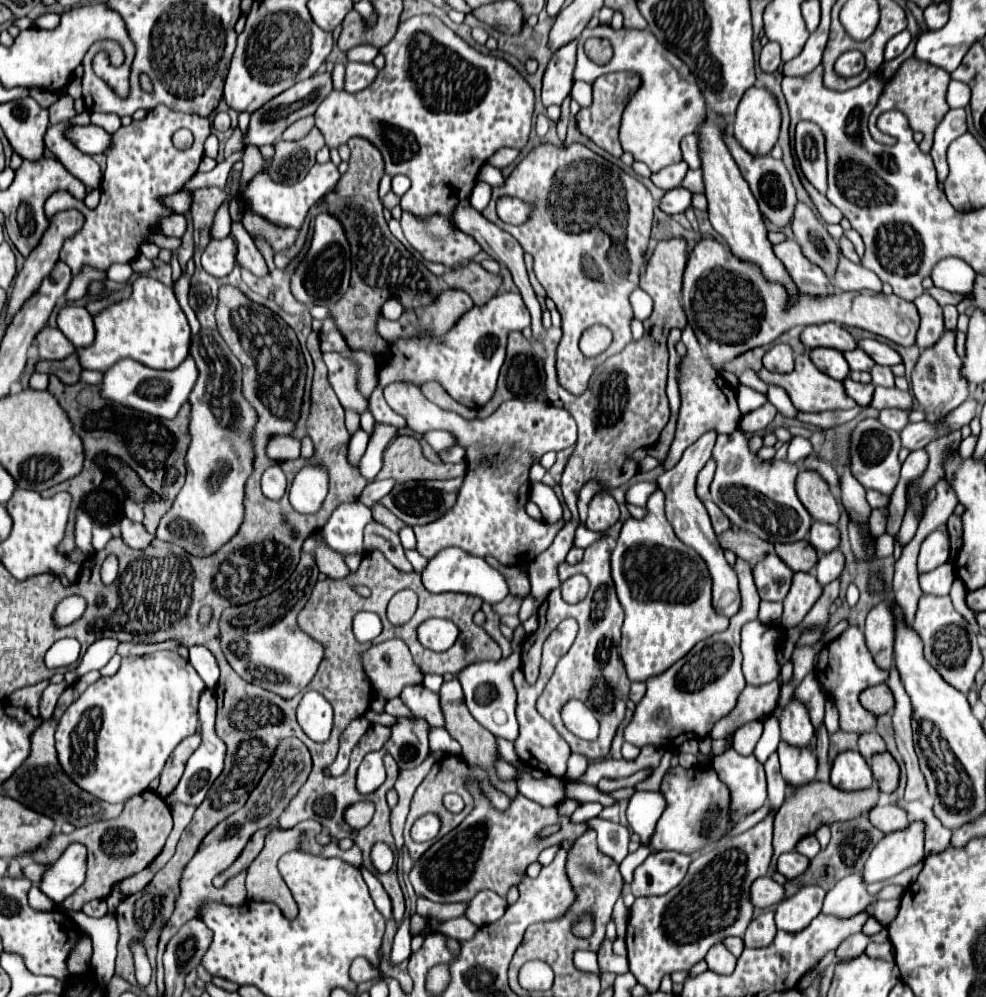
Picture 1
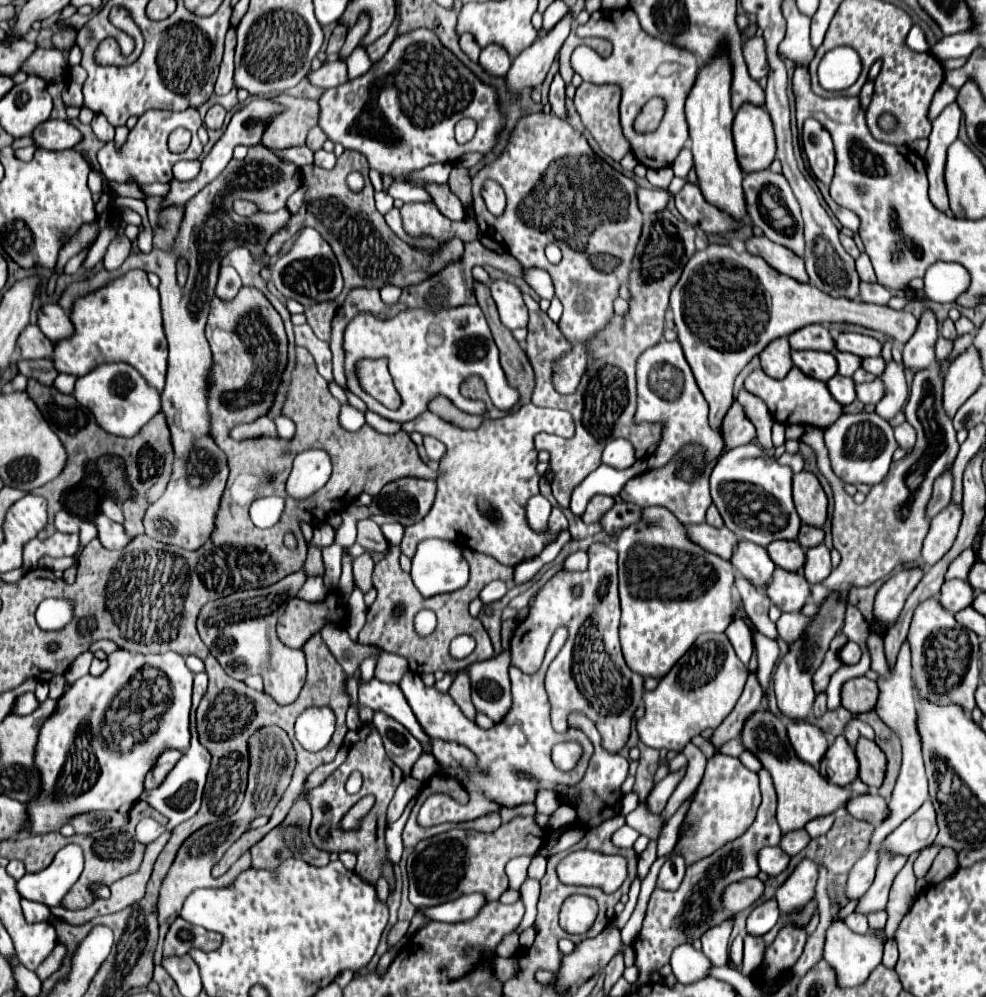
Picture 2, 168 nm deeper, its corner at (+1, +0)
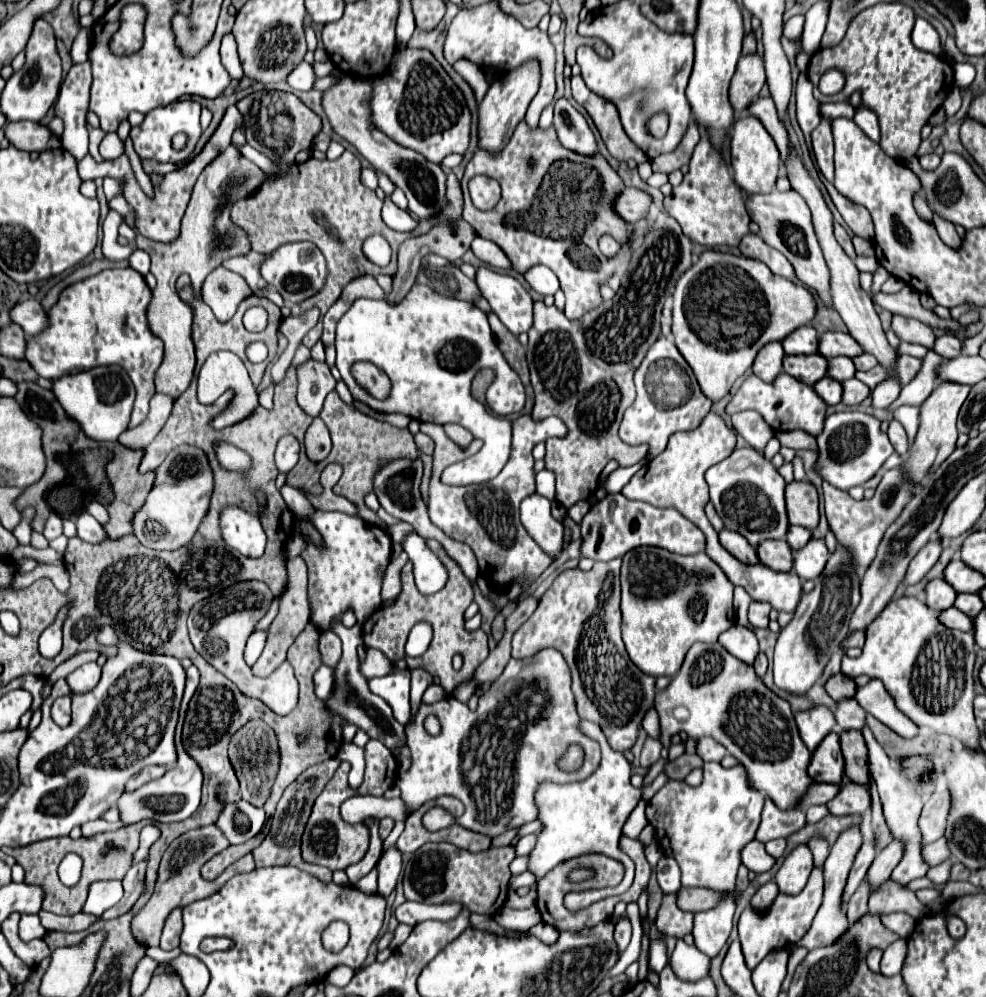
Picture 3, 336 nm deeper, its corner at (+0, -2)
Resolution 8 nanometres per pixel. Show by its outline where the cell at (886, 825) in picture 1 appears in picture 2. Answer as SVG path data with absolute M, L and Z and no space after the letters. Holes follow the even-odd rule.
M862 794L862 796L852 796L846 802L846 812L854 816L856 820L864 820L870 824L882 822L886 818L886 800L878 794Z

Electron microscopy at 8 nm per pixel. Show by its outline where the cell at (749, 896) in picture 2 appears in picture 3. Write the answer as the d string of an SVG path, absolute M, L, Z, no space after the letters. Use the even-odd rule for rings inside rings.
M681 888L677 892L677 904L681 910L689 910L689 912L705 912L707 908L715 908L715 904L719 904L719 900L723 900L723 896L727 896L725 892L711 892L709 888Z

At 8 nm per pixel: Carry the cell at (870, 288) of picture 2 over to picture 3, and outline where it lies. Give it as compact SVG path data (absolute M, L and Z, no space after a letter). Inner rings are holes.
M905 286L897 294L877 292L877 294L871 294L871 296L873 296L873 304L889 310L891 314L915 318L915 320L921 320L923 324L929 324L929 326L935 326L935 328L953 328L953 330L961 328L961 324L957 320L941 320L933 312L925 310L919 302L919 292L915 292L915 288L911 288L911 286Z

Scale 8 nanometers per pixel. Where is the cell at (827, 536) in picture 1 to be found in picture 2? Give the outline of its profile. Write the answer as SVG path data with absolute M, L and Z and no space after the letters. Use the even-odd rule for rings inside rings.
M806 524L800 526L798 542L800 542L802 548L812 548L812 546L816 546L816 544L822 544L822 540L824 540L824 532L822 532L822 528L806 526Z

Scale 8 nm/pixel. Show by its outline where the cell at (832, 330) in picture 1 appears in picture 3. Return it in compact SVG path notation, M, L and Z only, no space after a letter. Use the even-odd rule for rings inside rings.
M803 326L791 332L783 342L785 354L811 354L819 352L819 334L813 326Z

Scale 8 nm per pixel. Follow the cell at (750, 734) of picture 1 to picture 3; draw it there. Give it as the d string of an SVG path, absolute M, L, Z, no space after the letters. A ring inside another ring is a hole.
M699 738L699 744L697 744L697 754L705 760L705 762L721 762L723 756L727 754L727 750L715 742L713 738Z

